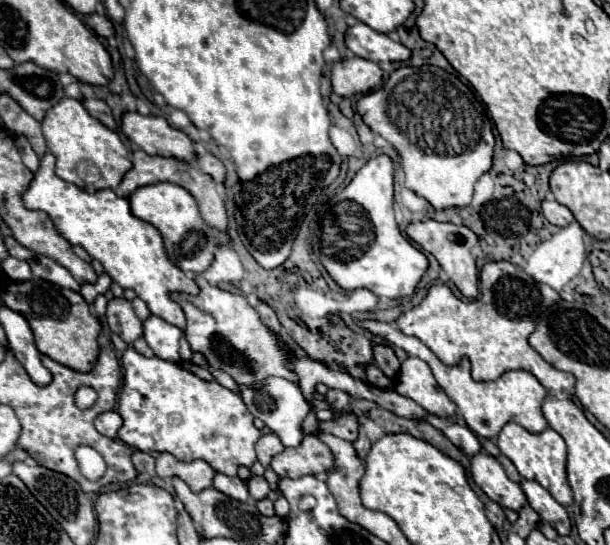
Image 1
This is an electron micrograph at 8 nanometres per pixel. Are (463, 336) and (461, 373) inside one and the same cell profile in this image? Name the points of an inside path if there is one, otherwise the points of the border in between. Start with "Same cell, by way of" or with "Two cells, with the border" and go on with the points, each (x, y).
Two cells, with the border (424, 344), (447, 366), (456, 366), (463, 358), (468, 358), (471, 365), (471, 376), (477, 382), (492, 382), (501, 376)

